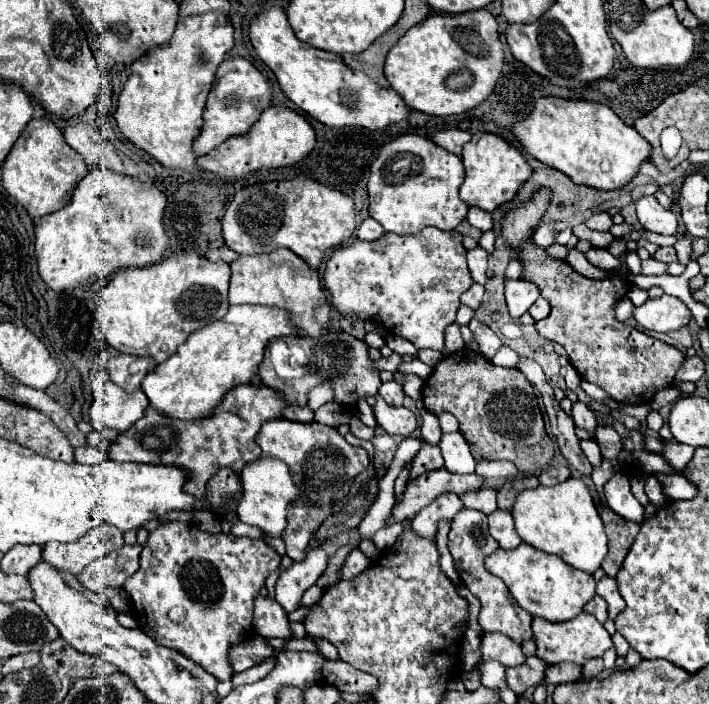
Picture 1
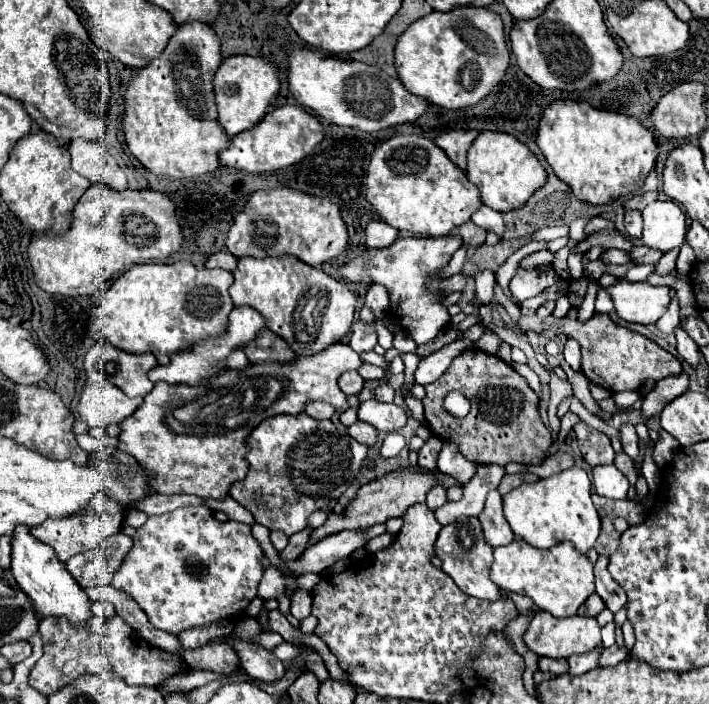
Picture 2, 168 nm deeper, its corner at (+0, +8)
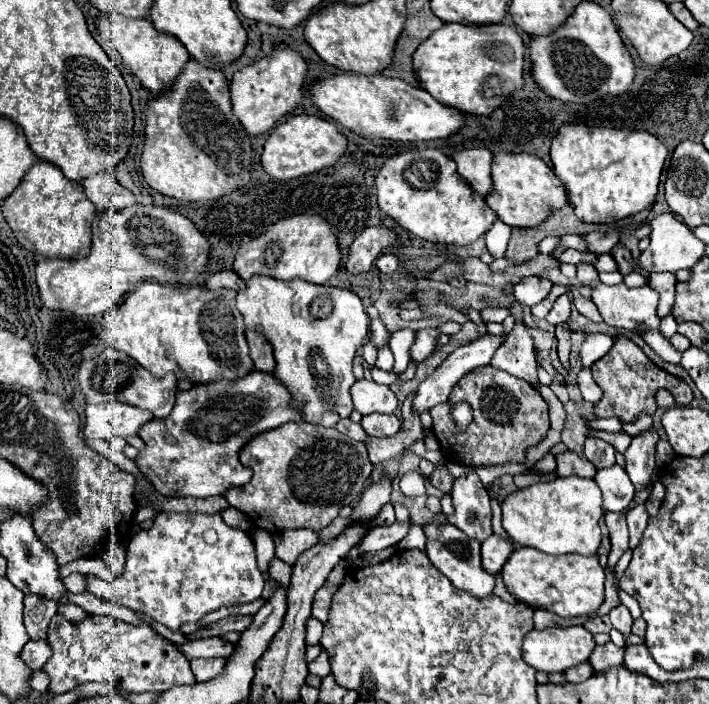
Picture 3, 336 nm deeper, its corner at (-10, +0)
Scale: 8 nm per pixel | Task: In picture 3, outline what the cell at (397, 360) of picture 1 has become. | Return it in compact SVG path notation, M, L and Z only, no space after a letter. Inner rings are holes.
M250 371L246 377L232 381L218 381L208 385L196 385L188 391L176 391L176 405L166 419L152 419L140 429L140 439L146 443L144 449L136 457L138 469L148 477L148 481L156 487L164 497L212 497L224 495L228 489L244 485L252 479L252 469L244 467L238 459L240 449L258 433L276 429L288 421L304 421L304 413L292 407L292 393L288 387L264 371Z

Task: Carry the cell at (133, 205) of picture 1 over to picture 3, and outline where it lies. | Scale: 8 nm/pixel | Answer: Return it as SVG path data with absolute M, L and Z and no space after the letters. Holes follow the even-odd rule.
M132 205L122 211L102 211L92 221L92 247L82 259L40 259L36 265L36 285L42 303L48 309L70 311L78 315L100 315L116 305L116 301L134 291L136 283L158 281L158 283L192 283L194 277L204 271L208 263L208 241L194 227L194 223L158 205Z

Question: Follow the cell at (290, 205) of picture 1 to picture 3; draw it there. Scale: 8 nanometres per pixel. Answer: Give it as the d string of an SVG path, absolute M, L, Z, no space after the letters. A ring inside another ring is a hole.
M288 215L272 223L262 235L254 237L250 243L238 249L234 271L242 279L252 275L270 275L276 279L290 281L300 277L310 283L328 283L328 279L338 271L342 261L342 251L338 247L338 237L332 225L320 215Z

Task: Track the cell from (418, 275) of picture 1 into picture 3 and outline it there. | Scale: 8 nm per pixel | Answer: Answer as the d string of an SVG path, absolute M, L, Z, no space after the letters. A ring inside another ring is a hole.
M428 327L424 331L418 331L416 333L416 341L414 341L412 349L410 349L410 357L416 363L420 363L426 357L430 357L438 347L438 337L440 337L440 331L436 327Z

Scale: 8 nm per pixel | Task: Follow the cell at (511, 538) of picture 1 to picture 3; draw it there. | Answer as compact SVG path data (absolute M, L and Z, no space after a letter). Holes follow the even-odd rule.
M492 533L484 543L482 543L482 563L488 573L500 573L502 565L514 551L514 543L510 537L498 537Z

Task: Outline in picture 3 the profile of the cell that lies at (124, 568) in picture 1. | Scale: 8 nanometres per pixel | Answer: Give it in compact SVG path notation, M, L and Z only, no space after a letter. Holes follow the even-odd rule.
M72 573L72 575L64 577L64 583L70 589L70 593L86 591L86 575L82 575L82 573Z

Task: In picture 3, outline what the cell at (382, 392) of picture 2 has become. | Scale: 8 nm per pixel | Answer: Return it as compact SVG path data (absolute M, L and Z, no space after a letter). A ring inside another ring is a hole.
M356 381L350 389L354 409L362 415L370 413L394 413L398 407L398 399L388 385L380 385L376 381Z

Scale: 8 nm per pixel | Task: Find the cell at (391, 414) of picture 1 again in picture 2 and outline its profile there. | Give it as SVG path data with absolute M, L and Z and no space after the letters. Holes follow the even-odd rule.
M376 399L364 401L358 407L358 419L374 425L378 431L398 431L400 427L406 425L406 411L396 407L394 403L382 403Z

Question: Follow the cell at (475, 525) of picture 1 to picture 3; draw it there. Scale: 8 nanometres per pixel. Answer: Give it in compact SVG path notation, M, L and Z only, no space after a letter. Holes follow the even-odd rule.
M428 525L426 529L426 551L430 561L462 591L484 599L488 595L492 595L494 591L494 583L496 583L496 575L484 571L482 567L482 555L480 555L480 541L464 535L464 531L456 531L454 525L446 525L446 527L436 527L436 525Z

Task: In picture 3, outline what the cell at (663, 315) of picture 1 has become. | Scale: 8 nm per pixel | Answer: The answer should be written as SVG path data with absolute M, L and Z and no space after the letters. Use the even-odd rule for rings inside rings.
M598 283L592 289L592 301L596 303L604 323L622 327L628 331L658 329L658 293L652 287L630 289L626 285L604 285Z

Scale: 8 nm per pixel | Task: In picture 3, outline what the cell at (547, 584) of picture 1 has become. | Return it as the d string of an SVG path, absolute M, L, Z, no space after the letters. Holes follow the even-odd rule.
M518 547L514 549L514 553L508 557L508 561L504 563L502 571L502 581L508 589L508 593L516 599L522 601L534 609L548 609L560 617L588 617L592 613L598 611L598 607L604 603L604 567L598 563L598 557L586 557L586 555L544 555L542 551L538 551L532 547Z

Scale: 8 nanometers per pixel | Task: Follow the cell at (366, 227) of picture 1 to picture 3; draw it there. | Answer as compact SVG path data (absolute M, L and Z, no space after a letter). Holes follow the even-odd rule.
M384 253L376 259L376 267L382 271L382 273L390 273L390 271L396 271L398 267L398 257L394 253Z

